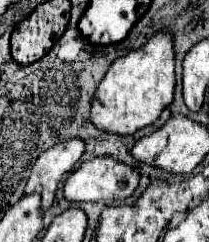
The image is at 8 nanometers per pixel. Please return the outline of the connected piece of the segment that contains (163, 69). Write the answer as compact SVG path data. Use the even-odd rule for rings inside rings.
M167 29L155 33L141 49L131 51L129 55L115 59L109 67L107 75L99 83L91 119L97 127L117 133L117 135L133 135L137 129L151 125L161 111L173 101L175 89L175 37Z

